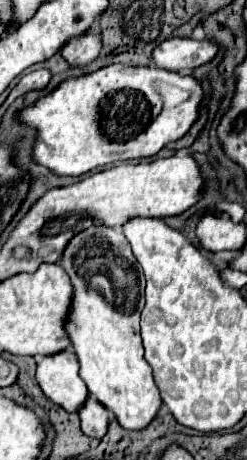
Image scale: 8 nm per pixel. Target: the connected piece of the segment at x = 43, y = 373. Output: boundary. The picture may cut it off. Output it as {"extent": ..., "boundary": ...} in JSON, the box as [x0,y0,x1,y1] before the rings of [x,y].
{"extent":[37,350,89,412],"boundary":[[[73,350],[45,356],[37,364],[37,382],[45,396],[65,412],[79,412],[89,390],[79,376],[79,362]]]}

